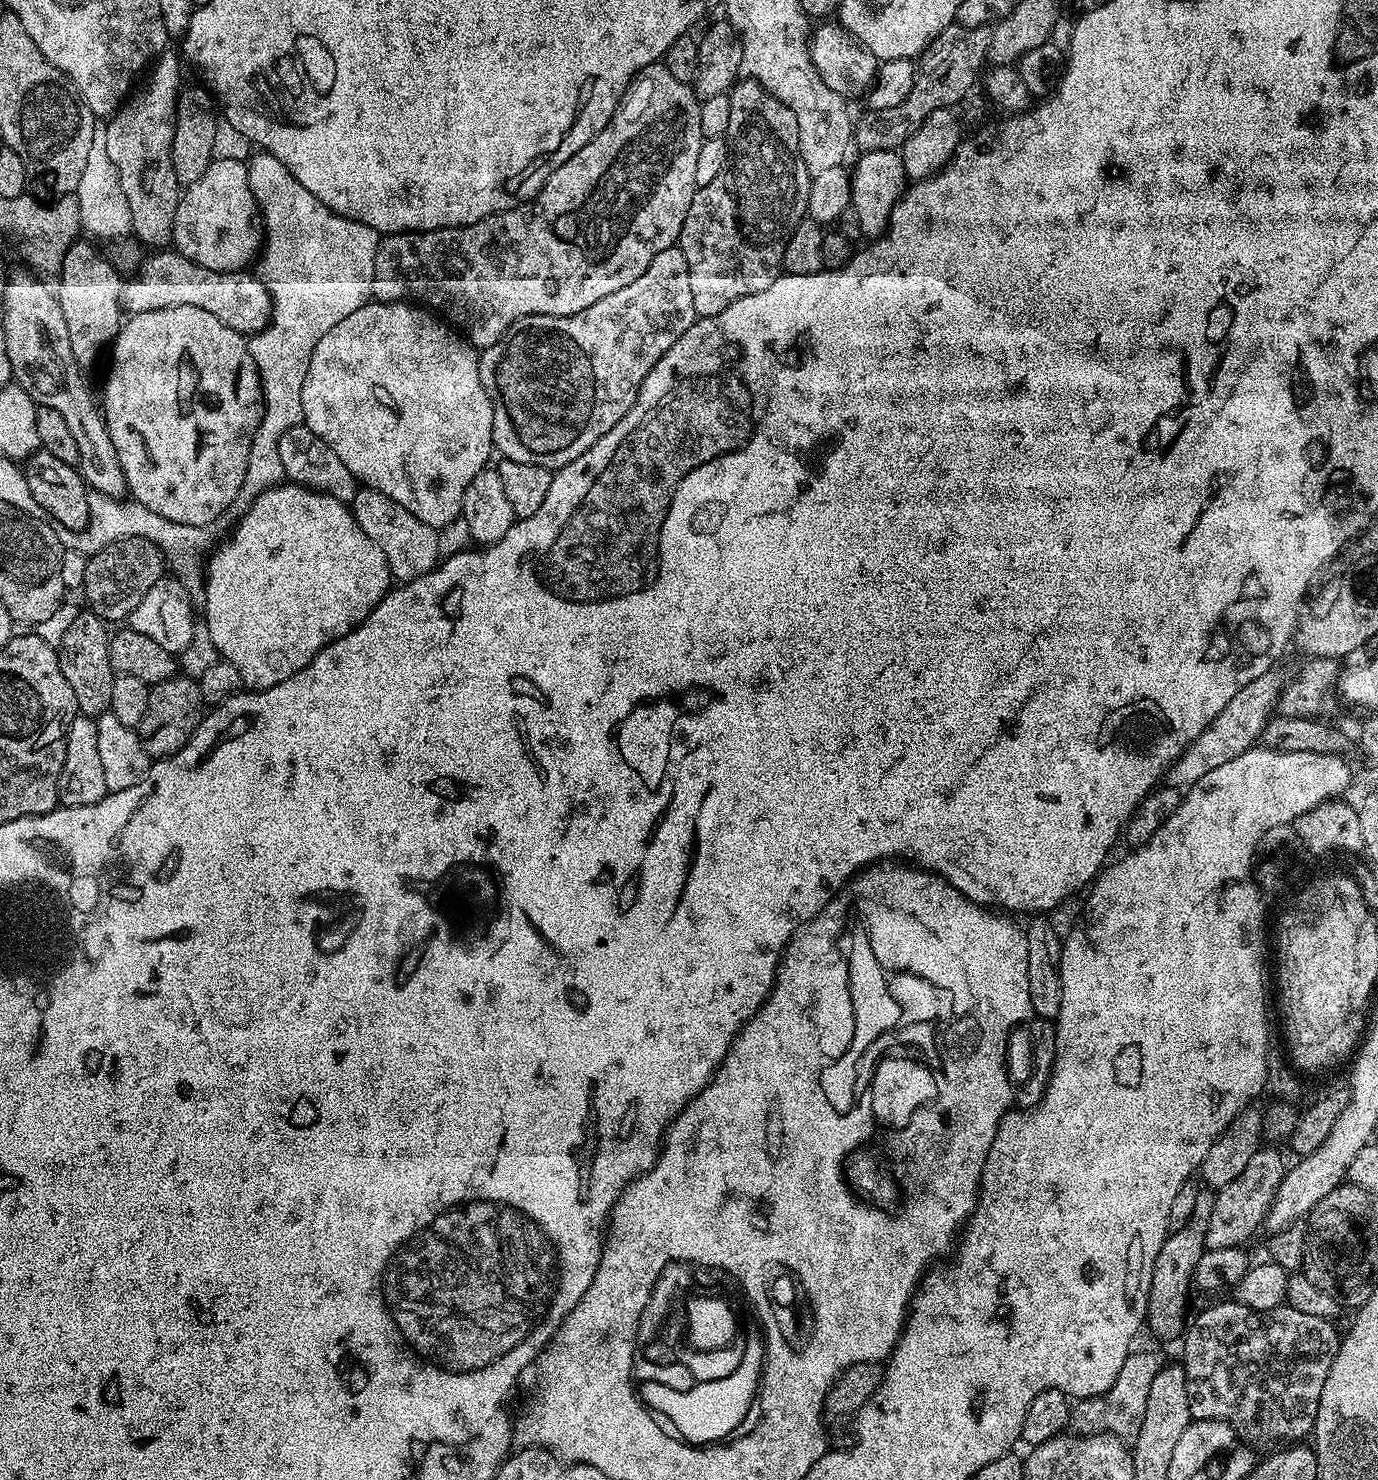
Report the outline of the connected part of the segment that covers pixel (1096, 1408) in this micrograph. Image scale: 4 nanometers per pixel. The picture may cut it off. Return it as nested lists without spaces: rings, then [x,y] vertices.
[[[1133,1350],[1126,1362],[1122,1362],[1122,1374],[1103,1396],[1085,1396],[1072,1404],[1070,1428],[1081,1436],[1103,1436],[1105,1433],[1119,1436],[1128,1442],[1142,1430],[1142,1418],[1146,1414],[1146,1398],[1150,1394],[1150,1382],[1160,1373],[1162,1360],[1152,1352]]]

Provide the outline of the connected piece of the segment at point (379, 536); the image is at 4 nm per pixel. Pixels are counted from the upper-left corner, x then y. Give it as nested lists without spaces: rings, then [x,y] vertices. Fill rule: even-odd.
[[[361,487],[350,507],[358,526],[362,526],[362,534],[366,534],[366,538],[370,538],[370,542],[374,542],[374,546],[382,550],[388,568],[397,581],[407,582],[422,578],[422,574],[431,572],[436,567],[441,559],[438,531],[426,526],[426,522],[414,518],[414,514],[406,510],[406,506],[398,506],[394,498],[386,498],[386,494],[378,490]]]

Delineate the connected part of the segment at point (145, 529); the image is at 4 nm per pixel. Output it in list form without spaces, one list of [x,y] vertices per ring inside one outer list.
[[[89,491],[88,494],[88,527],[79,532],[67,530],[59,533],[61,545],[84,546],[89,544],[93,553],[110,545],[117,537],[141,536],[160,548],[166,557],[167,563],[174,571],[175,579],[184,583],[189,593],[196,594],[202,588],[202,556],[200,552],[207,553],[213,547],[213,529],[208,526],[186,526],[178,522],[170,522],[170,518],[162,518],[162,514],[154,514],[154,510],[146,510],[144,504],[138,504],[128,498],[121,502],[115,496],[107,496],[101,492]]]

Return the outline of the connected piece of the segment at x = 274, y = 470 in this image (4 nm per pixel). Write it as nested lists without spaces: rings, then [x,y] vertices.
[[[257,151],[247,161],[247,165],[250,190],[260,208],[261,216],[264,217],[264,243],[258,257],[258,278],[272,299],[272,316],[268,319],[268,325],[248,340],[248,349],[260,375],[260,389],[264,391],[264,416],[254,434],[246,466],[246,478],[234,505],[235,511],[240,514],[266,489],[275,488],[285,479],[282,458],[278,455],[278,442],[282,434],[286,434],[286,430],[304,419],[302,382],[306,382],[310,358],[318,342],[322,342],[322,337],[328,331],[334,330],[334,326],[338,326],[342,318],[354,314],[354,310],[373,299],[374,258],[382,239],[381,233],[370,226],[339,216],[322,202],[318,202],[318,198],[314,198],[314,194],[310,194],[310,190],[306,190],[306,186],[302,186],[302,182],[298,182],[294,174],[290,174],[290,170],[286,170],[286,166],[282,166],[282,162],[278,162],[278,158],[274,158],[269,152]]]

